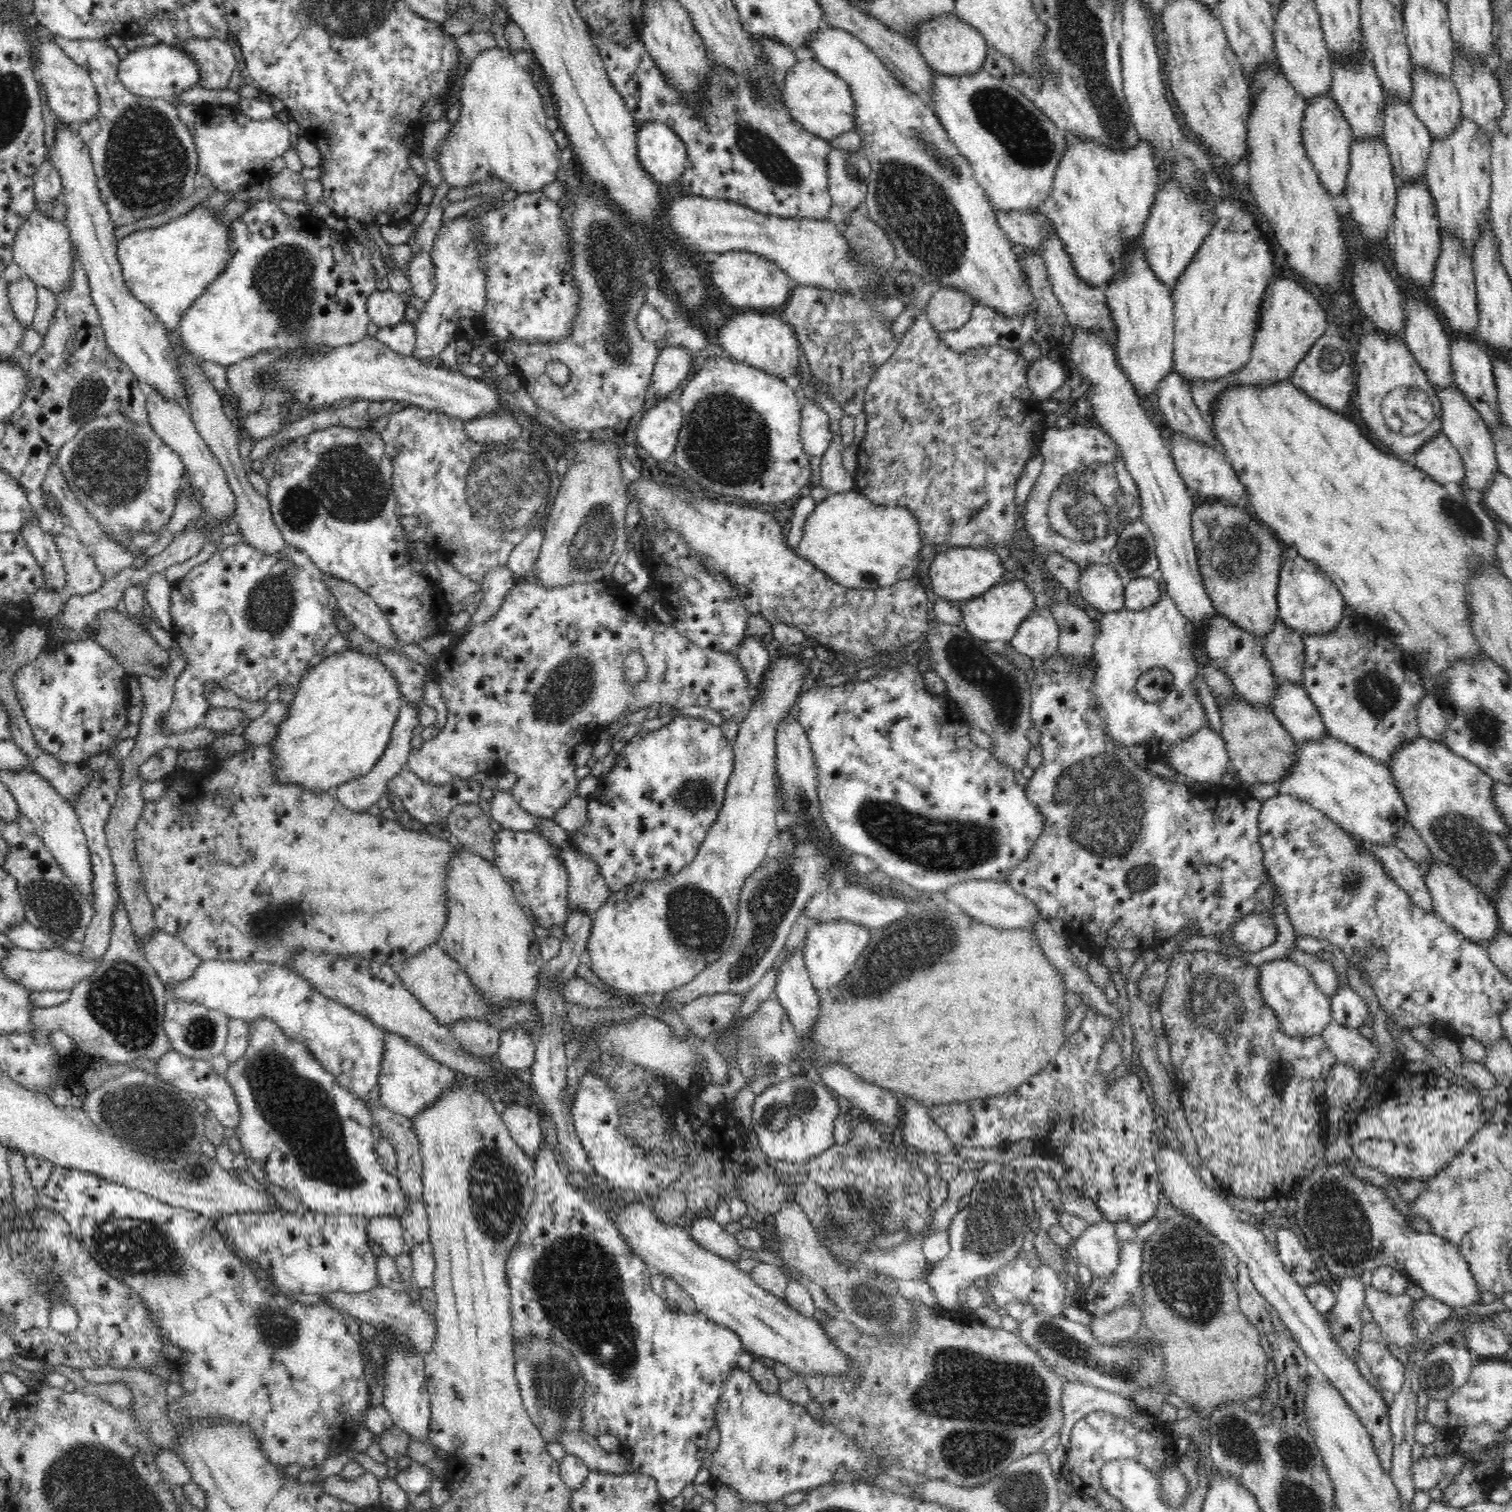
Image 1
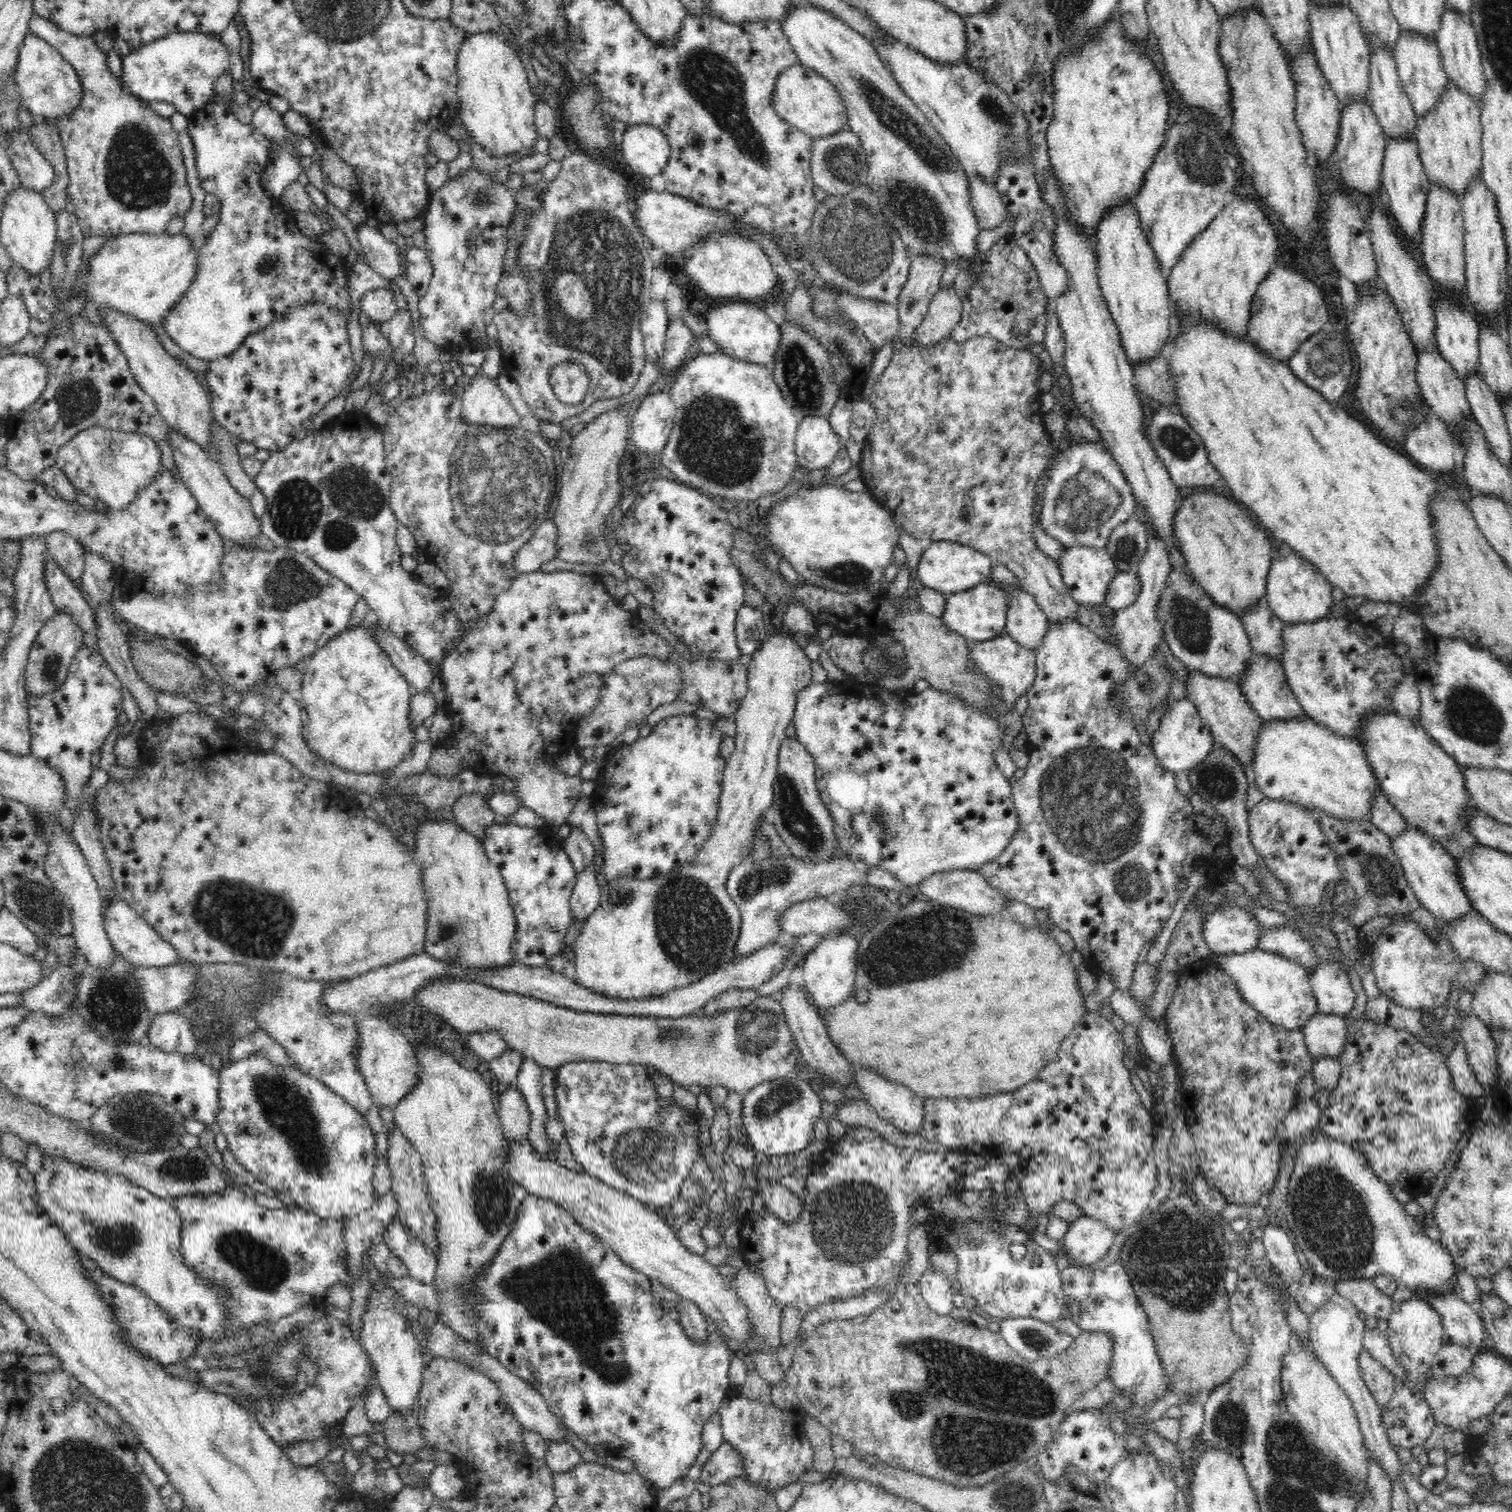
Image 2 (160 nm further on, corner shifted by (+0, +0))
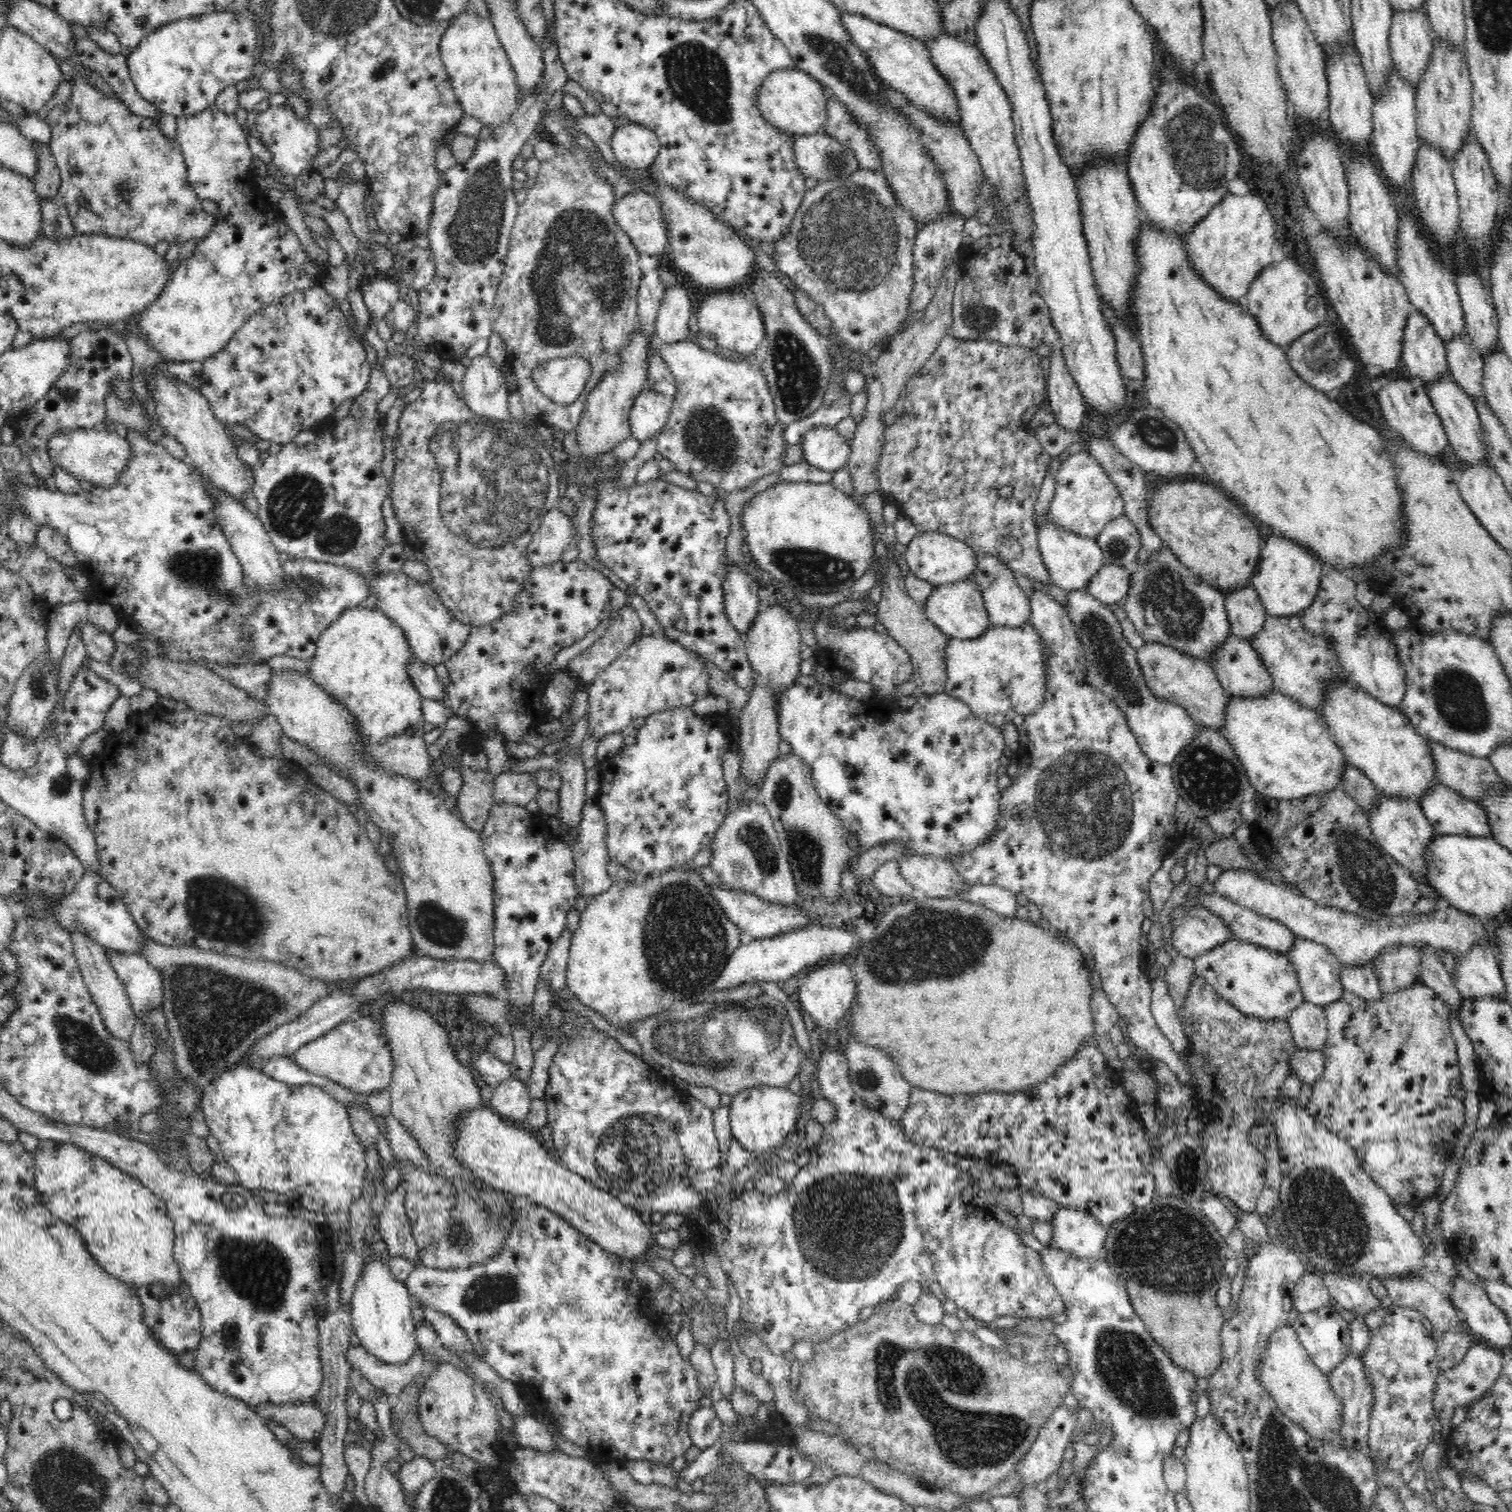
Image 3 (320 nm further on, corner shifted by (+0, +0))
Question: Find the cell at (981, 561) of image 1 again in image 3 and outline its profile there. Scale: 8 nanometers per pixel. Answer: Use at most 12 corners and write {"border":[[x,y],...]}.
{"border":[[940,532],[916,534],[905,559],[933,585],[973,579],[977,554]]}

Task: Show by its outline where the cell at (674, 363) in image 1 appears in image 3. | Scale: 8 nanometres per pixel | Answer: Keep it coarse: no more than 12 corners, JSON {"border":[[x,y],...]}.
{"border":[[684,286],[665,288],[655,336],[672,344],[687,338],[694,300]]}

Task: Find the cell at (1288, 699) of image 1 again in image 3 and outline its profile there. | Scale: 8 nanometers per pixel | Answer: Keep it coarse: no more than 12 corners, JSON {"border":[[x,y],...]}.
{"border":[[1228,635],[1209,665],[1227,694],[1275,687],[1246,639]]}

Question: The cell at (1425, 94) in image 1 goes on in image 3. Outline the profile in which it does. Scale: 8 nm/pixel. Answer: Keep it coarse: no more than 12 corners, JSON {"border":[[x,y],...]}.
{"border":[[1426,8],[1393,11],[1396,71],[1416,88],[1437,33]]}

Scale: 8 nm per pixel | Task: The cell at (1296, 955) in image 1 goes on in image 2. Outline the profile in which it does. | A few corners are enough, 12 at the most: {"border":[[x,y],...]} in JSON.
{"border":[[1262,930],[1258,949],[1275,952],[1312,972],[1320,962],[1300,930]]}

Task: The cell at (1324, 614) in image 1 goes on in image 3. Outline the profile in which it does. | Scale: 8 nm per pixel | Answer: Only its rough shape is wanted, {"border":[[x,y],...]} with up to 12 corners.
{"border":[[1275,532],[1249,584],[1268,615],[1315,601],[1322,561]]}

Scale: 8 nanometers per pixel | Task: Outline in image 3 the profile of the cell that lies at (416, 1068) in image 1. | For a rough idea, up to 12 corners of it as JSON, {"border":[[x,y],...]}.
{"border":[[356,1016],[291,1054],[357,1093],[387,1089],[383,1026]]}

